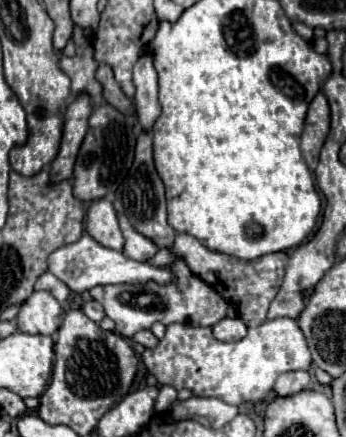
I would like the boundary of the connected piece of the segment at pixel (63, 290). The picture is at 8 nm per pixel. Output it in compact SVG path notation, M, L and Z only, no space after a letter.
M45 272L45 274L39 276L39 280L35 282L35 290L47 290L59 302L65 302L69 298L69 288L59 278L55 278L51 272Z

